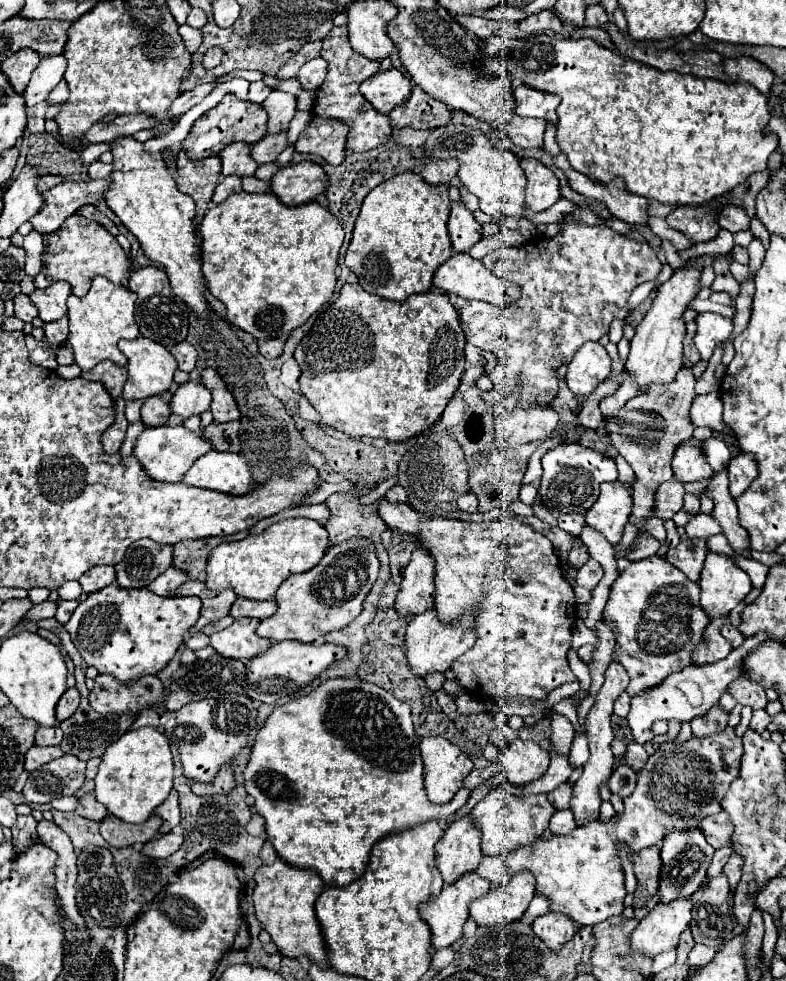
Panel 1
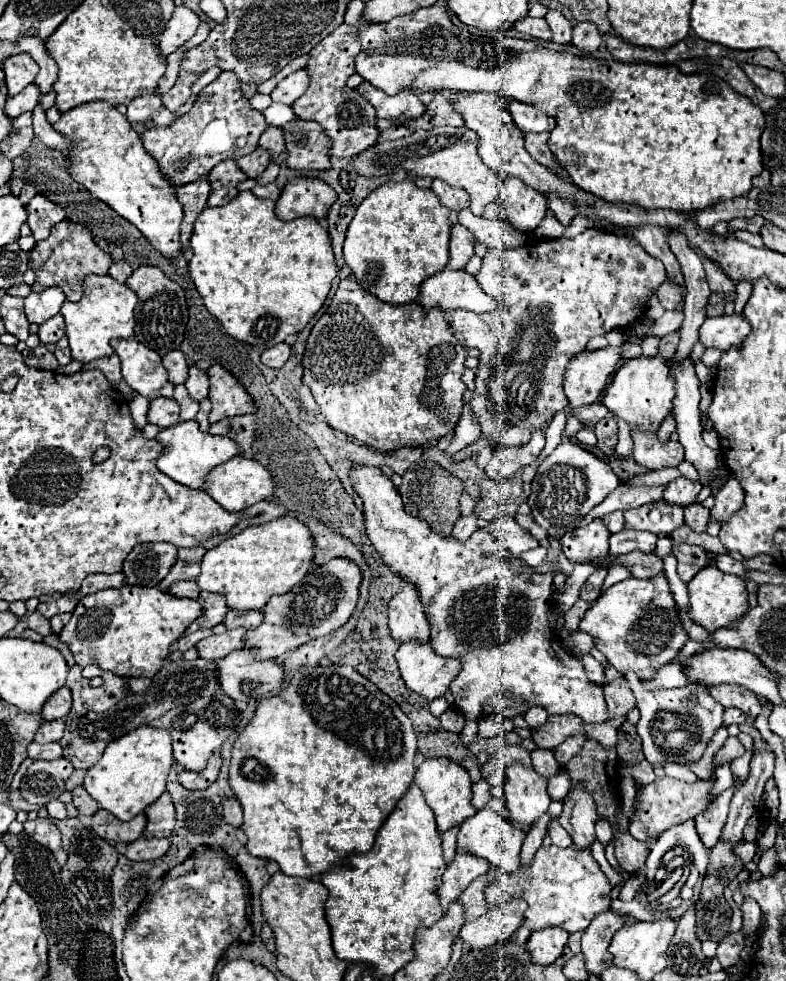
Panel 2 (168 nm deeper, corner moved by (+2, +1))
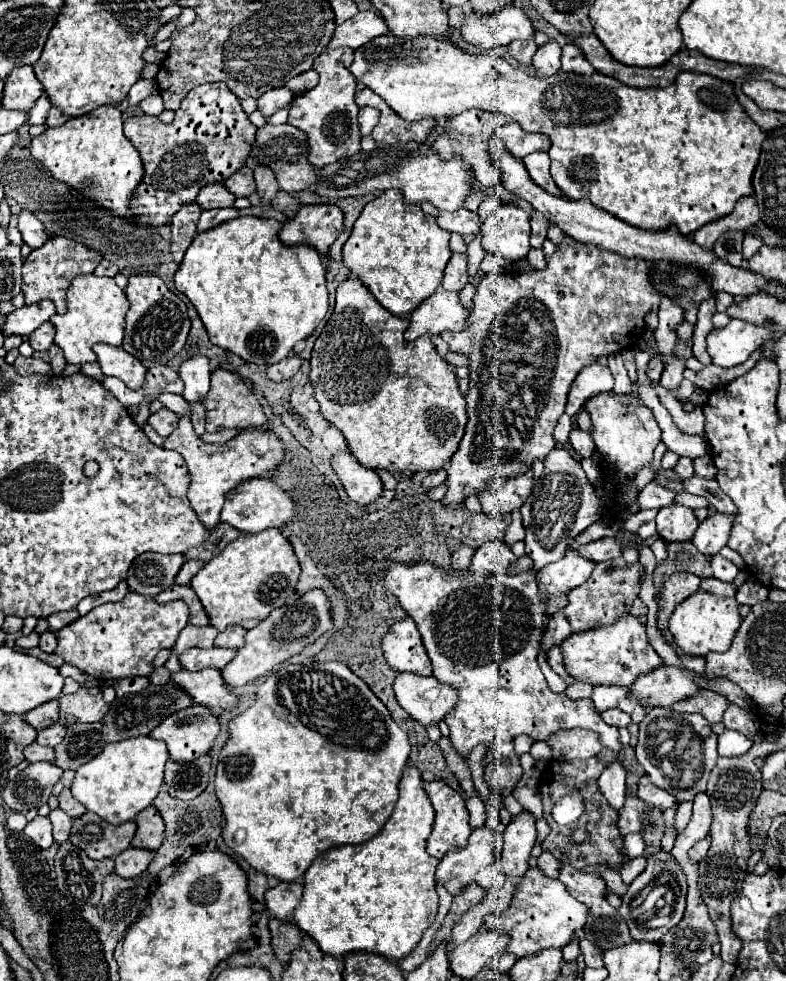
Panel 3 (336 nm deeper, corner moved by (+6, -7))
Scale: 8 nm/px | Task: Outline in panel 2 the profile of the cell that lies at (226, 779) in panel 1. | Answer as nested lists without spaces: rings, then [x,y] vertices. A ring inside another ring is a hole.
[[[214,754],[210,756],[206,768],[202,772],[188,772],[188,770],[180,770],[178,772],[178,782],[188,788],[188,790],[202,790],[208,788],[216,778],[218,778],[218,770],[220,770],[220,756]]]

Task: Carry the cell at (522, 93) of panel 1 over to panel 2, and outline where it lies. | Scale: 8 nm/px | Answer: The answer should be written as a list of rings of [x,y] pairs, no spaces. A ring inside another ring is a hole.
[[[512,100],[510,106],[508,106],[510,114],[512,114],[512,120],[514,124],[526,134],[526,132],[550,132],[554,128],[554,118],[538,112],[538,108],[534,106],[528,106],[528,104],[522,104],[522,102],[516,102]]]

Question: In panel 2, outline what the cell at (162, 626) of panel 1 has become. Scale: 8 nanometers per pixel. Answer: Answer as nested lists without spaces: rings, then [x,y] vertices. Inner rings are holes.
[[[126,584],[118,590],[108,588],[98,594],[82,596],[72,612],[72,620],[58,638],[68,644],[80,668],[94,664],[122,678],[152,678],[168,656],[170,644],[178,640],[200,614],[200,604],[190,598],[176,598],[160,588]]]

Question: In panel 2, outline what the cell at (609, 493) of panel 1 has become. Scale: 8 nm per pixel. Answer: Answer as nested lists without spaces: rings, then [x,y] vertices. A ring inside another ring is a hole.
[[[600,518],[588,526],[580,526],[572,532],[566,532],[562,538],[562,554],[570,562],[590,562],[608,556],[608,538],[610,532]]]

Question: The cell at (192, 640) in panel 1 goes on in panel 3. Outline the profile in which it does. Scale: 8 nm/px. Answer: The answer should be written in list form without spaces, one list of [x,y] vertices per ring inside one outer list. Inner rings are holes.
[[[186,626],[174,644],[174,652],[180,656],[188,648],[212,648],[216,634],[218,630],[212,626],[206,626],[206,628]]]

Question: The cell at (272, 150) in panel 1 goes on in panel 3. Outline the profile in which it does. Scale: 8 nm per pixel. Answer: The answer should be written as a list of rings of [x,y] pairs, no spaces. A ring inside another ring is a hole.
[[[242,166],[234,176],[230,176],[230,178],[226,180],[226,188],[228,188],[232,194],[236,194],[236,196],[250,196],[252,192],[256,192],[252,168],[250,168],[250,166]]]

